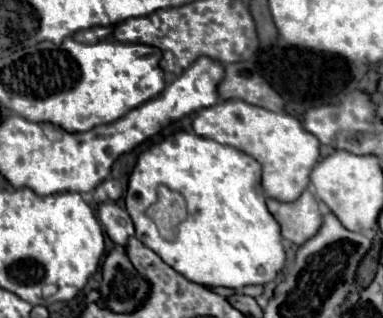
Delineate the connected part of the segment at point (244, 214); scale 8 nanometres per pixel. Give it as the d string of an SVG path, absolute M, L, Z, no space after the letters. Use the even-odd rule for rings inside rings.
M177 130L165 136L163 140L151 144L147 150L139 154L137 164L129 176L129 190L125 194L125 206L135 224L135 236L147 248L159 254L165 264L169 264L173 270L177 270L191 282L199 282L203 286L213 286L213 288L225 286L225 288L239 290L249 284L267 284L275 280L275 276L285 266L281 230L279 230L277 220L269 214L265 206L265 194L261 188L261 164L249 154L233 146L223 146L215 140L201 138L185 130ZM159 184L165 184L171 190L177 190L179 194L183 194L187 202L187 210L189 210L187 220L183 220L177 226L177 234L171 242L159 236L157 226L145 214L145 210L151 204L155 204L159 198L159 192L157 192Z

